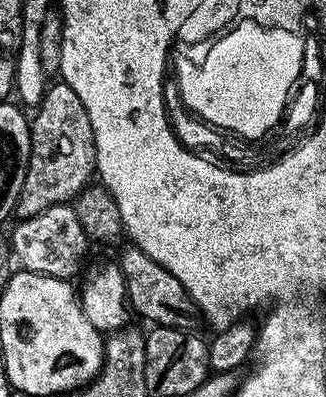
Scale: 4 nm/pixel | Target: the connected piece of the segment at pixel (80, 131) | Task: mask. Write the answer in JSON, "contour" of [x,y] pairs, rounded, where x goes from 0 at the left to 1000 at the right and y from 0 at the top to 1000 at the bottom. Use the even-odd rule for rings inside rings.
{"contour":[[[187,202],[169,207],[169,217],[166,209],[144,214],[129,257],[107,280],[110,292],[92,307],[92,411],[49,521],[58,552],[95,549],[163,519],[224,511],[239,491],[279,466],[294,438],[294,363],[282,302],[270,302],[270,282],[258,282],[258,262],[221,219]]]}

